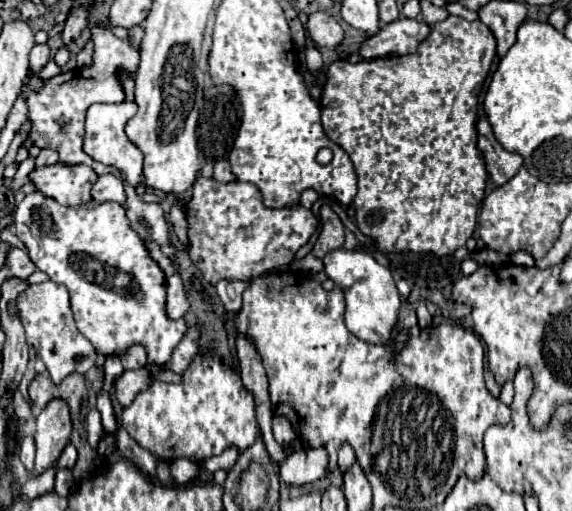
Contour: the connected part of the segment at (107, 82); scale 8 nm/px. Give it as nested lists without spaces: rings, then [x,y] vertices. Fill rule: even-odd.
[[[94,27],[92,39],[94,39],[94,65],[78,69],[78,71],[72,69],[72,71],[66,71],[66,73],[60,73],[60,75],[48,79],[40,93],[32,93],[28,87],[22,87],[22,93],[28,101],[28,119],[34,123],[30,141],[26,141],[24,145],[30,147],[34,143],[40,149],[60,147],[62,163],[68,163],[68,165],[88,163],[98,175],[104,175],[104,173],[120,175],[120,171],[116,167],[102,165],[98,161],[92,161],[88,155],[84,155],[80,141],[84,139],[86,111],[92,103],[122,103],[124,101],[124,89],[122,89],[122,81],[118,79],[118,75],[122,69],[128,69],[130,75],[134,77],[134,71],[138,69],[138,61],[140,61],[138,45],[142,39],[142,27],[132,27],[128,41],[118,39],[108,29]],[[82,159],[88,159],[88,161],[82,161]]]

